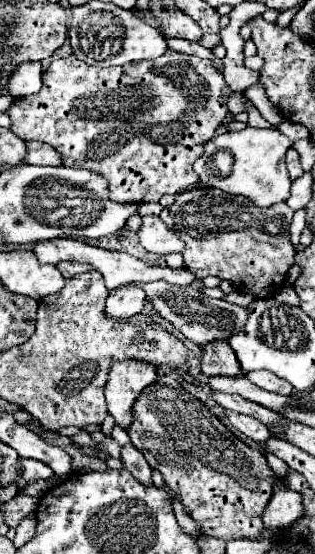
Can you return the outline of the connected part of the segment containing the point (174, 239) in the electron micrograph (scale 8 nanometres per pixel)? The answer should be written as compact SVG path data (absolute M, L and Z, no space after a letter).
M153 215L143 217L143 225L139 229L139 241L147 251L155 255L169 255L183 251L183 241L159 217Z

